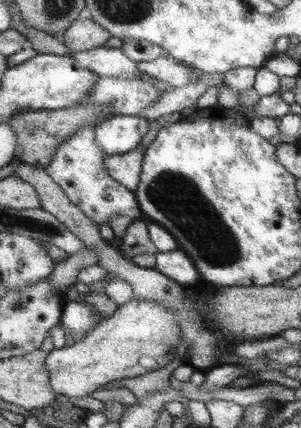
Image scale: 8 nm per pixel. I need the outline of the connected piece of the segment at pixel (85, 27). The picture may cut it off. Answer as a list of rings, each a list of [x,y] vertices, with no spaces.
[[[86,18],[77,19],[62,35],[64,45],[70,50],[71,55],[104,46],[111,38],[108,30],[102,29],[96,22]]]

